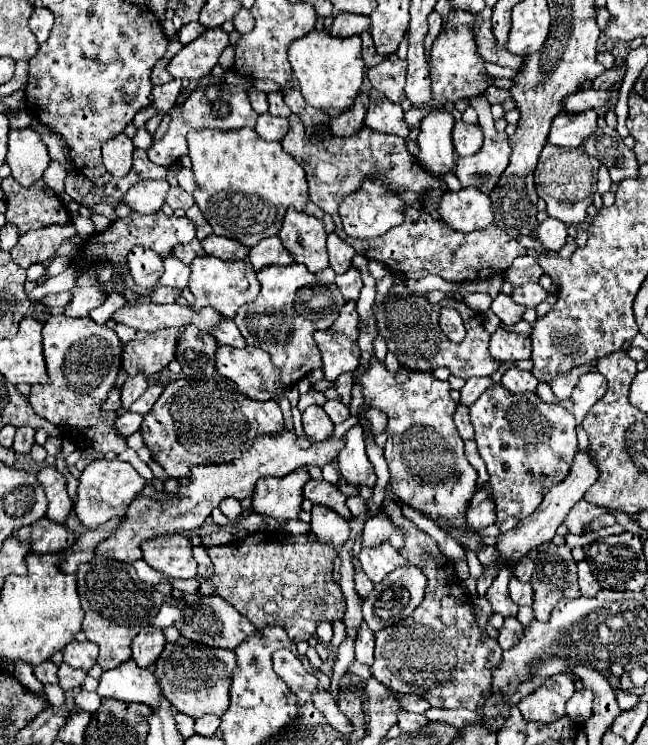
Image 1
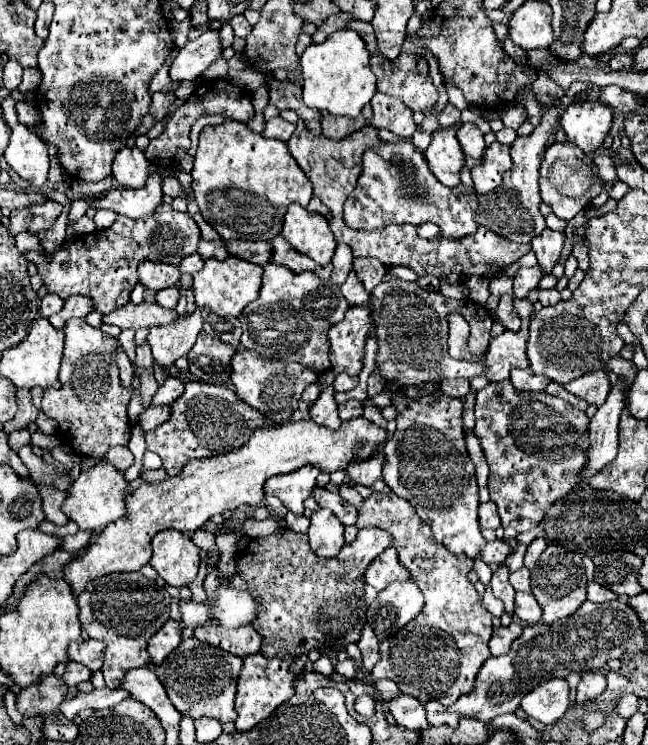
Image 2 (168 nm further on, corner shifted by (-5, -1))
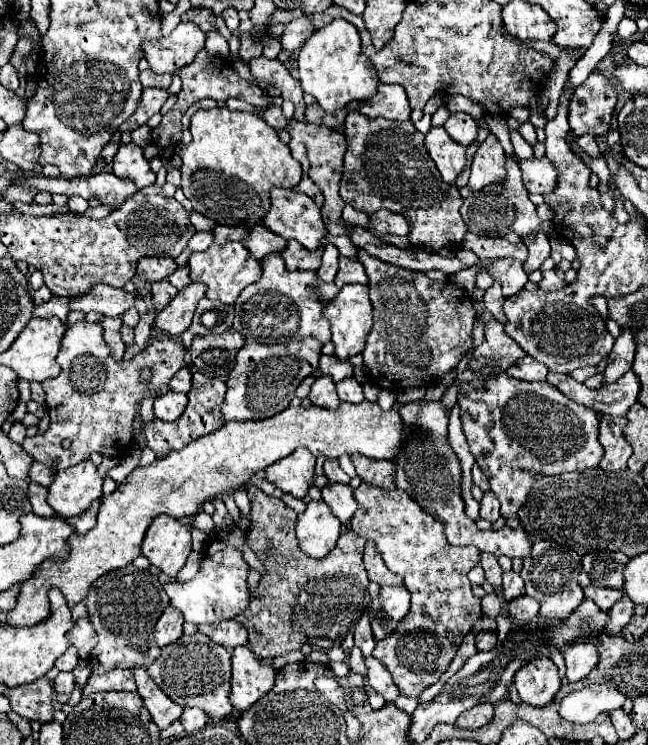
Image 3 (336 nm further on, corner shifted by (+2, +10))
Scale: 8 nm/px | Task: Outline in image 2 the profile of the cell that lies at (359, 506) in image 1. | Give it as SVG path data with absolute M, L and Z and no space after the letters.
M342 484L342 486L340 486L340 496L342 496L348 504L352 504L352 506L356 506L356 508L364 502L364 498L362 498L350 484Z

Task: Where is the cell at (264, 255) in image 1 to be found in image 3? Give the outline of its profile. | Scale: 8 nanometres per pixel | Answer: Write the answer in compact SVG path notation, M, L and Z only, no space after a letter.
M291 239L289 245L287 245L287 249L281 255L283 255L289 271L295 271L295 269L317 271L319 265L321 265L321 253L323 253L323 245L317 251L309 251L301 243L297 243L295 239Z

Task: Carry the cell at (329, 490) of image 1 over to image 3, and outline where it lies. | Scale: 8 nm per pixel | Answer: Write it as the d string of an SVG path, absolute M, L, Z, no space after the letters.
M329 483L327 487L321 489L323 491L323 501L331 507L333 515L341 521L341 523L349 523L353 513L357 511L357 499L353 497L353 489L351 485L339 485L339 483Z

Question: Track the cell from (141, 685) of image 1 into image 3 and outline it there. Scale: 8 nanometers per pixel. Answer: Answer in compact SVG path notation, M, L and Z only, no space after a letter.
M133 669L135 681L137 681L137 693L145 701L145 707L149 709L153 721L159 725L159 729L167 729L173 721L177 721L183 713L183 707L167 699L167 695L151 681L145 669Z

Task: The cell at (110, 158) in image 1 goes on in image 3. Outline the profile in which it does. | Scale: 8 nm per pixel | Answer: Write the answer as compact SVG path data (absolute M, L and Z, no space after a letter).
M127 143L121 145L113 159L113 173L123 179L135 181L135 187L143 189L155 183L155 173L149 167L149 161L143 157L143 149Z

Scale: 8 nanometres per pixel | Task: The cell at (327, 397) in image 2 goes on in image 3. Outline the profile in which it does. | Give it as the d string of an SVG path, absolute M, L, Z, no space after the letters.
M323 375L319 377L313 385L311 385L311 393L309 393L309 399L313 405L317 407L325 407L325 409L335 409L341 401L337 397L337 391L335 391L335 383L329 375Z

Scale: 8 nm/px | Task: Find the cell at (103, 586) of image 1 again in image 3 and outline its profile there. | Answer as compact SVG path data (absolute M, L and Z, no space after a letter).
M135 565L111 571L91 585L91 593L85 597L85 603L99 635L99 643L93 649L93 659L99 665L97 673L149 667L159 657L161 647L153 639L153 627L169 605L169 597L155 573L141 571Z

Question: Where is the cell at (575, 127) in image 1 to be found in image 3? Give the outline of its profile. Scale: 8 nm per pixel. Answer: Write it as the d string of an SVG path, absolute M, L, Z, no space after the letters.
M593 71L585 83L581 83L569 105L569 125L575 135L607 135L611 117L617 105L617 91L611 81Z

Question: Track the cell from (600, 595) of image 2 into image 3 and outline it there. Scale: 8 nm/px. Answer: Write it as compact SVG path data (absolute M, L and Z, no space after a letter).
M589 585L585 589L585 597L591 599L601 611L609 611L617 601L623 599L623 595L625 593L619 591L619 589L599 589L595 585Z

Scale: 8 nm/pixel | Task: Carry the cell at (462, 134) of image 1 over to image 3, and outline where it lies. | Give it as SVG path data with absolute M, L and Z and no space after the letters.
M453 113L447 119L447 123L443 125L443 129L453 137L453 141L457 141L465 147L469 147L477 137L477 123L467 113Z

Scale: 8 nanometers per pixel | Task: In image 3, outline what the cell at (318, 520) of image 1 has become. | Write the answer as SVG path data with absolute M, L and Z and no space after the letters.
M311 501L297 517L295 533L303 553L313 559L325 559L337 545L341 535L341 521L331 513L325 501Z

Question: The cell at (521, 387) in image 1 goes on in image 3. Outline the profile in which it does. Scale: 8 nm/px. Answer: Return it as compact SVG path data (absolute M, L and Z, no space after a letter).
M523 357L519 359L515 365L511 365L511 369L507 369L507 375L515 377L515 379L521 379L521 381L545 381L549 369L535 361L533 357Z

